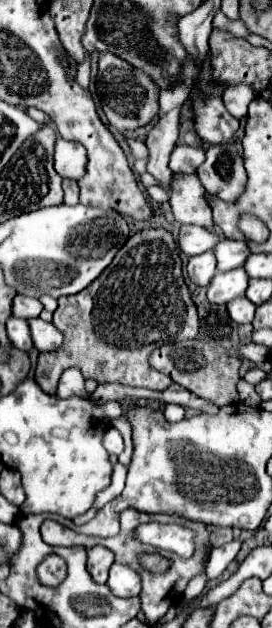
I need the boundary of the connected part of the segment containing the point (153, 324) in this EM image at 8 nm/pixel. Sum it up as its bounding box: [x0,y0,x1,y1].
[36,229,198,395]

